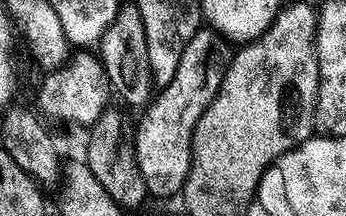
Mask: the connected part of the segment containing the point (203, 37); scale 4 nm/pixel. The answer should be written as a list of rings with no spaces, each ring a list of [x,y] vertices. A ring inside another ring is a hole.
[[[201,28],[186,44],[182,60],[178,60],[178,72],[174,80],[166,84],[148,103],[140,123],[134,126],[134,145],[138,172],[146,180],[149,195],[156,198],[172,198],[184,189],[184,181],[192,163],[192,137],[194,128],[206,112],[206,108],[216,99],[218,88],[224,79],[226,68],[232,62],[233,47],[229,39],[219,31]],[[229,46],[229,47],[228,47]]]

